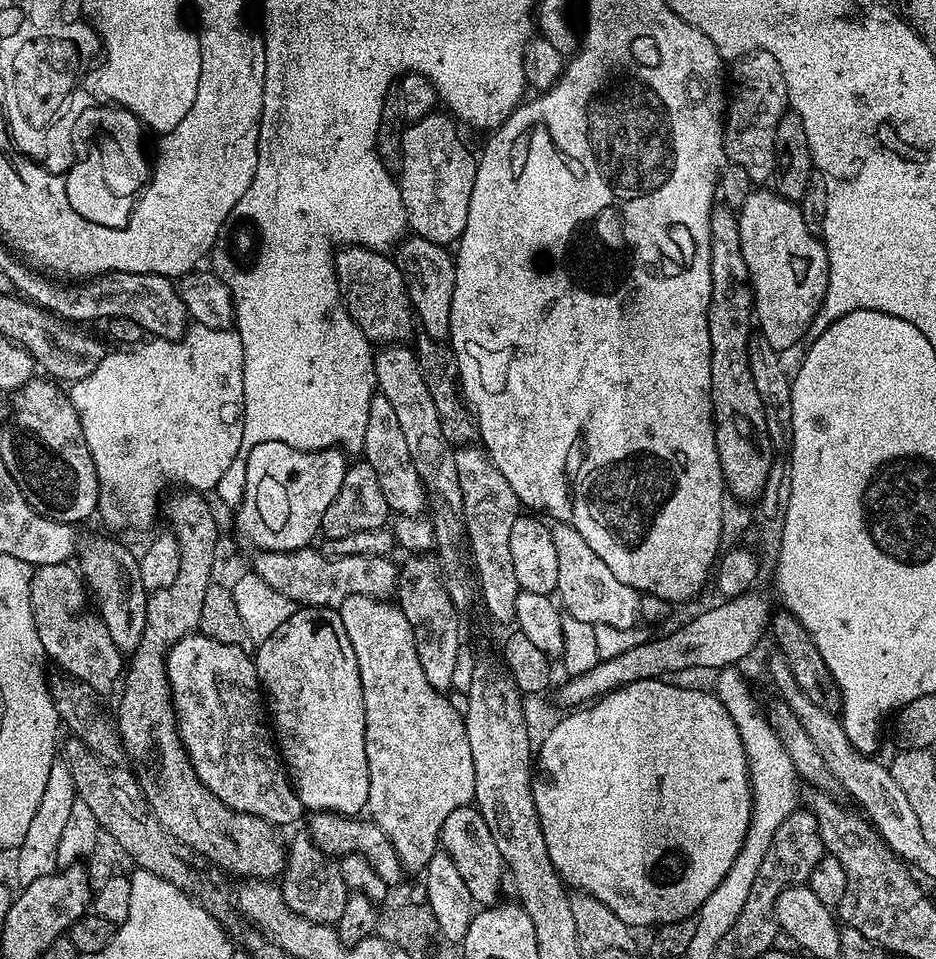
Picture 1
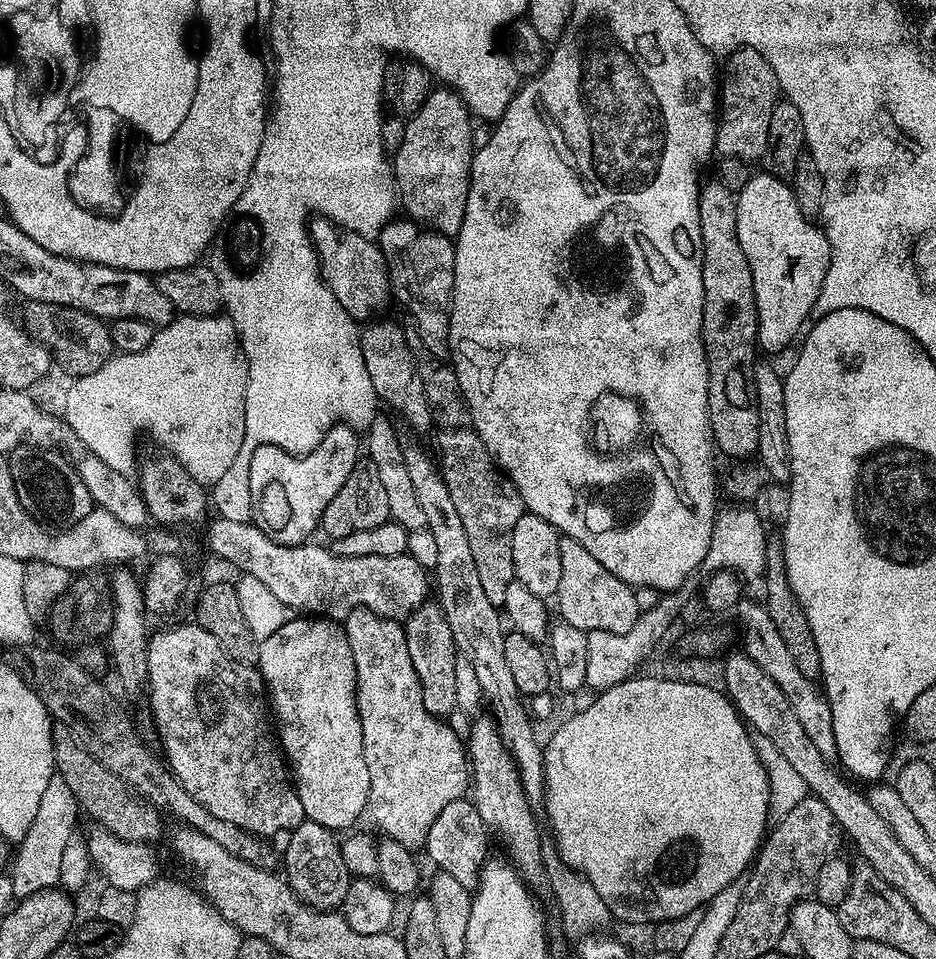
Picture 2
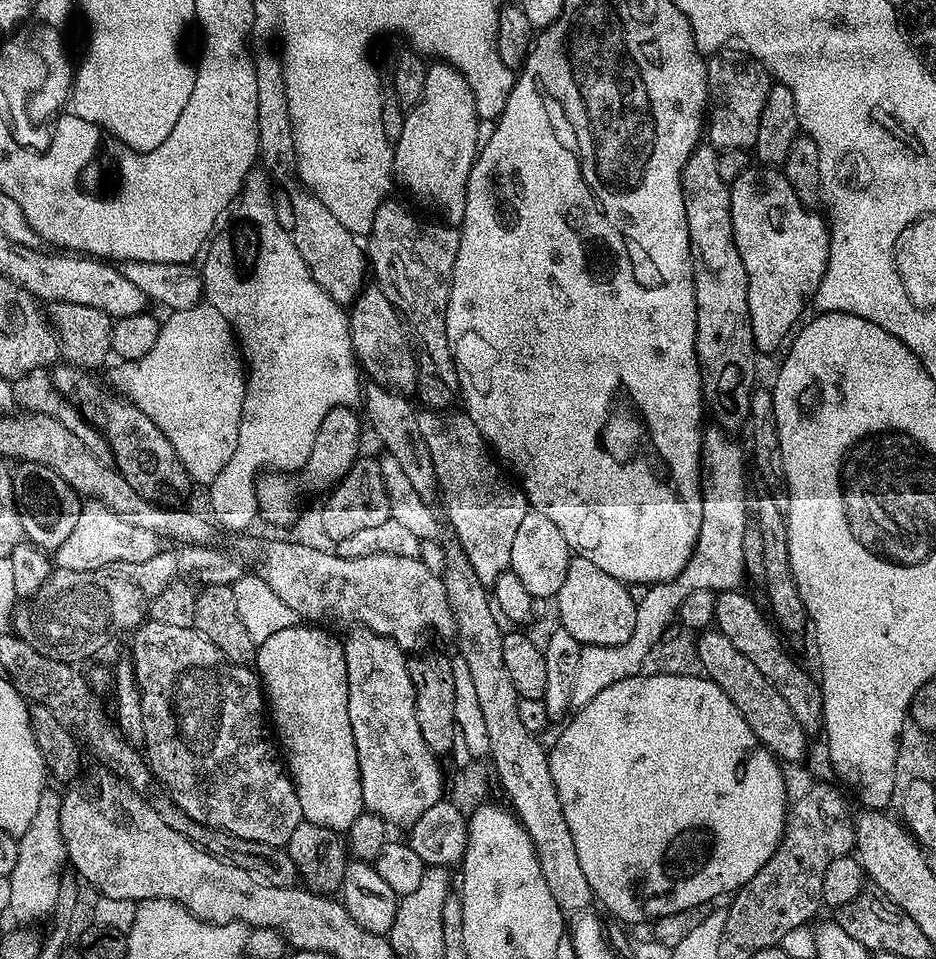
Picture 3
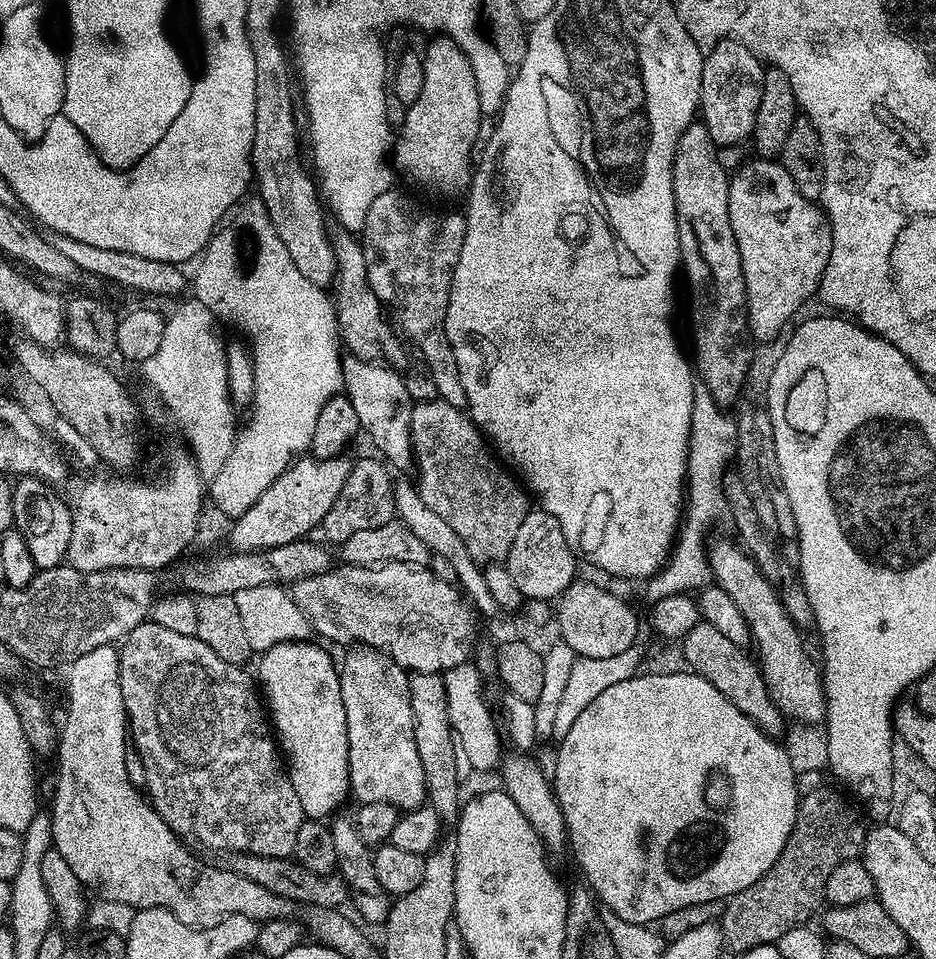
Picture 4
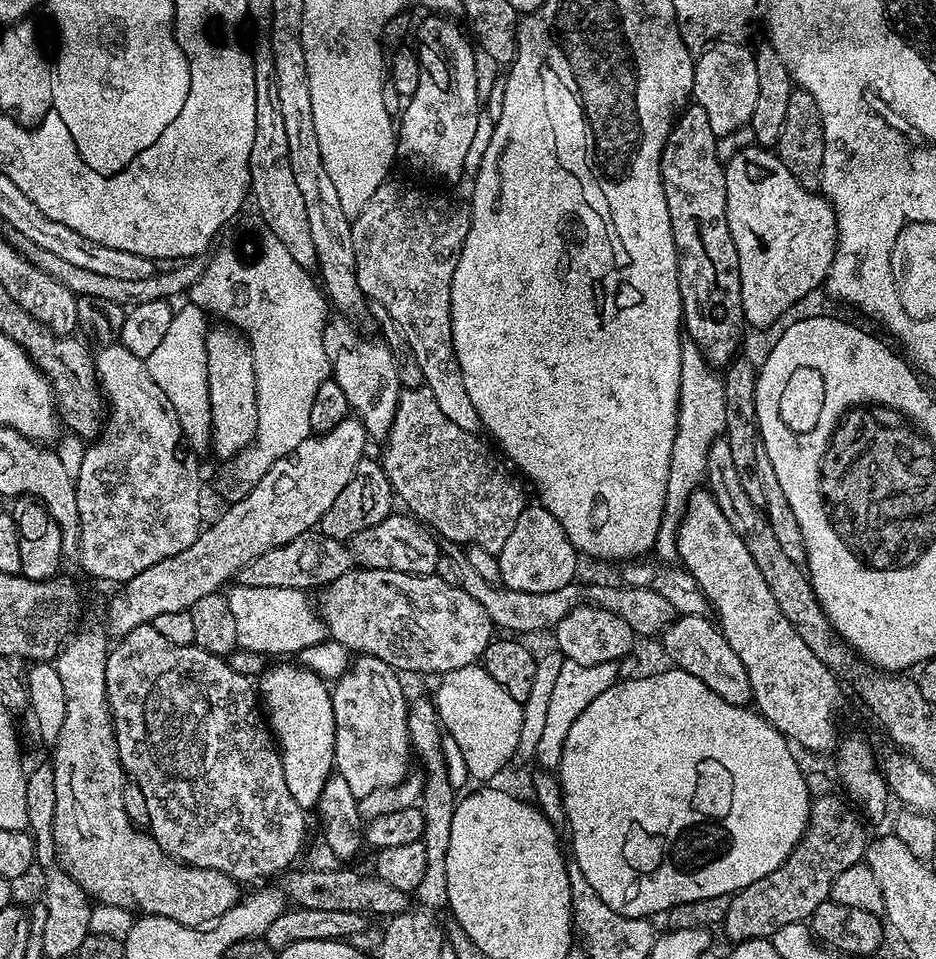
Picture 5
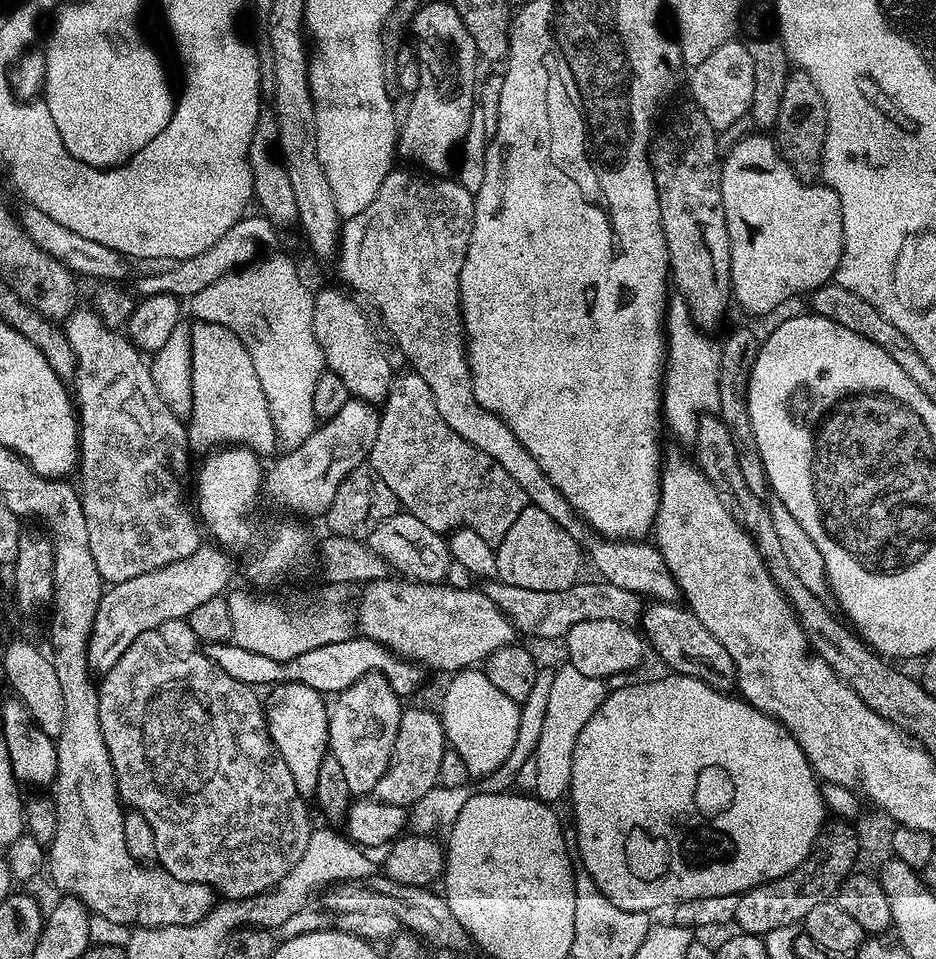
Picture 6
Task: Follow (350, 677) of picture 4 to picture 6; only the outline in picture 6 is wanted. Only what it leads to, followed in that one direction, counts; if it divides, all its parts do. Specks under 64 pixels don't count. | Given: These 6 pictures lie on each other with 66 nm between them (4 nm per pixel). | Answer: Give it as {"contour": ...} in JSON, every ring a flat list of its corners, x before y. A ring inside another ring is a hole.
{"contour":[[370,672,341,690,333,700,336,701,331,701,328,713,330,755,342,766,346,786,350,786,353,794,371,793,378,778,386,774,392,757,402,711,401,697,382,673]]}

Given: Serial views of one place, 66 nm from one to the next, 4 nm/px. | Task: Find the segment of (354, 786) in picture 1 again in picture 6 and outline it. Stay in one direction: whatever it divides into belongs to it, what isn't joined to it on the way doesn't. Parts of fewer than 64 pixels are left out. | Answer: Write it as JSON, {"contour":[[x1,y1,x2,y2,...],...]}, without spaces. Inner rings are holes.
{"contour":[[282,683,277,684,266,696,266,715,268,733,286,766,290,769,290,778,301,796,308,798,318,786,318,769,322,767,324,757,329,755,328,713,329,705,325,697,308,685]]}

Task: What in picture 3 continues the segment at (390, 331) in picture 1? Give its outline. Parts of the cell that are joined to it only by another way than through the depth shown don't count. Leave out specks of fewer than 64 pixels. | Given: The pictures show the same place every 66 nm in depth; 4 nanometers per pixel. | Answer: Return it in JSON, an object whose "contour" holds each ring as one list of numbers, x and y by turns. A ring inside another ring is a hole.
{"contour":[[296,186,289,196,284,196,275,201,276,212,280,216,280,225,288,231,293,246,302,254,302,262,310,270,314,282,334,298,341,306,351,305,359,295,362,272,367,273,370,265,366,259,365,249,357,237,326,206,311,192,303,187]]}

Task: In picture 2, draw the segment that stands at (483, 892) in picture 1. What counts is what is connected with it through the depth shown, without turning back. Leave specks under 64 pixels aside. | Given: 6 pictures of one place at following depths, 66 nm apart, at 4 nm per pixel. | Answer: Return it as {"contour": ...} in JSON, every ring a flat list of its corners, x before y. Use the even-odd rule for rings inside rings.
{"contour":[[461,798,450,802,450,806,434,818,434,826,430,826,422,848,428,851,429,858,437,864,435,867,439,871,451,874,457,882,462,882,462,886,472,890,480,880,480,869,489,855,488,836,490,829,482,822,482,814,478,814,475,804,471,799]]}

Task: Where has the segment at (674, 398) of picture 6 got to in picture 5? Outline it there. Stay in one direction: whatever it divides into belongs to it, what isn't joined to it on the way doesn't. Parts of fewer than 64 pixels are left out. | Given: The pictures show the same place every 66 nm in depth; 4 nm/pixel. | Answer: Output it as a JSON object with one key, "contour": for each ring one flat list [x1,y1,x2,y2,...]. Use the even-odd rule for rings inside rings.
{"contour":[[691,342,685,343,680,350,680,393,678,394,678,422,674,450,670,458,670,474,668,475,668,493,664,503,663,520,658,530,653,551,662,562,672,562,678,558,677,534,684,518,688,500,692,493,705,483,708,470,706,458,710,454,710,446,726,433,726,394,721,373]]}

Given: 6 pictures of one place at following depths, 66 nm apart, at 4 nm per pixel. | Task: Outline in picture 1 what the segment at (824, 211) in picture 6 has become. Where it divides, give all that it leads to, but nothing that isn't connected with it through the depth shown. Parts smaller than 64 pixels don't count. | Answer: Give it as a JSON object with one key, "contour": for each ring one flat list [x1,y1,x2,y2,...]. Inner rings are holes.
{"contour":[[760,186,753,190,745,200,745,204,738,211,740,218,740,241,742,242,742,258,746,258,746,266,748,273,752,279,752,298,754,301,754,320,758,325,759,335,766,338,766,342,770,342,770,346,774,346,777,350,785,350,784,348,792,348,805,335,809,335,812,320,818,314,818,310,822,306,822,298,826,294,826,286,828,285,828,252,824,248,823,239,813,229,808,227,808,223,804,221,804,215,800,213,799,203,782,198,779,192,769,190,767,187]]}

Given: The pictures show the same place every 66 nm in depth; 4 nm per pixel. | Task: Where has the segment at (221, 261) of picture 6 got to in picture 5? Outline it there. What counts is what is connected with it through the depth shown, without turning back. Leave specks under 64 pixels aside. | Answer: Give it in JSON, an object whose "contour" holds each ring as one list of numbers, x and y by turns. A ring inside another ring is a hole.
{"contour":[[9,231,7,237,20,255,30,262,34,262,34,266,38,266,38,270,46,270,46,274,50,274,50,278,62,282,62,286,66,286,77,298,81,296,106,298,106,302,114,302,126,310,138,307,146,302,171,301,172,296,178,295,179,292,187,293,198,277,204,273,204,264,199,259,192,258,179,266,165,267,168,268,165,272,164,269,158,270,150,278,105,278,103,274,94,274,91,270,81,270,80,267,74,266,71,262,65,262,63,258,49,254,48,251,42,250,42,246,34,246,34,242,30,242,30,238,22,238,22,234]]}

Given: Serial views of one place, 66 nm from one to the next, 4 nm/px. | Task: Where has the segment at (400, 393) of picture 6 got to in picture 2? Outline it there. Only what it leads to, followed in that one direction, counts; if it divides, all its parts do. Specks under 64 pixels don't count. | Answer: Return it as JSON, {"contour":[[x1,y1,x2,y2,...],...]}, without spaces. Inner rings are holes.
{"contour":[[468,426,446,428,439,435,436,448,440,451,440,477,448,484,450,498,454,498,454,506,458,506,462,526,466,529,466,538,470,538,470,551,474,553,482,590,492,604,502,606,506,590,516,579,512,539,518,518,526,515,524,503,511,480,496,467,495,460,475,430]]}

